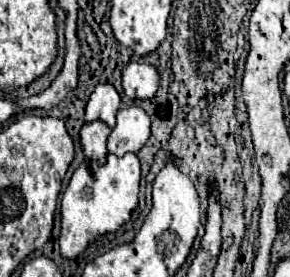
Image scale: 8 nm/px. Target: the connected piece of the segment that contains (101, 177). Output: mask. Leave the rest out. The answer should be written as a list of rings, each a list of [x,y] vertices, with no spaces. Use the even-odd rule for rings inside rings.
[[[135,153],[123,157],[109,155],[107,163],[101,167],[95,161],[83,161],[63,197],[61,197],[61,255],[63,259],[75,259],[81,255],[91,241],[105,233],[117,231],[131,219],[131,213],[139,205],[139,181],[141,181],[141,163]]]

